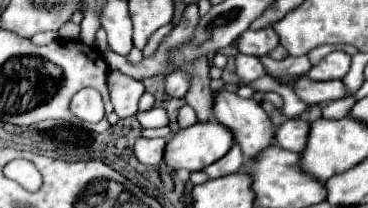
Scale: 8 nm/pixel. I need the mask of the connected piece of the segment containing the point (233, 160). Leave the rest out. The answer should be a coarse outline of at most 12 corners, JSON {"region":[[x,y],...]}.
{"region":[[233,144],[219,162],[207,166],[211,178],[241,172],[245,158]]}

